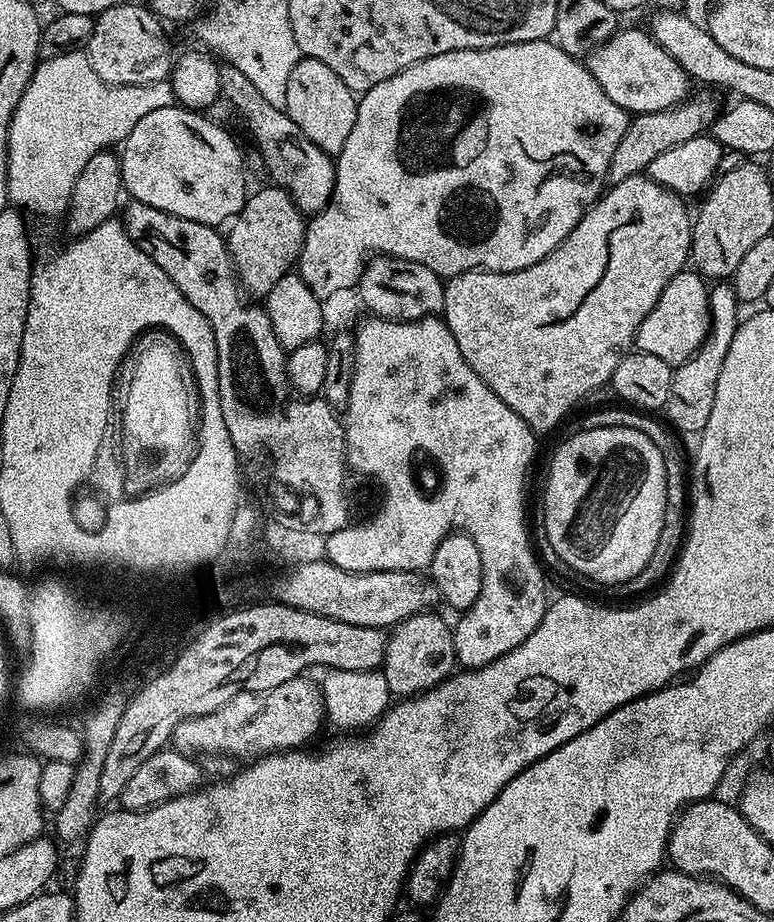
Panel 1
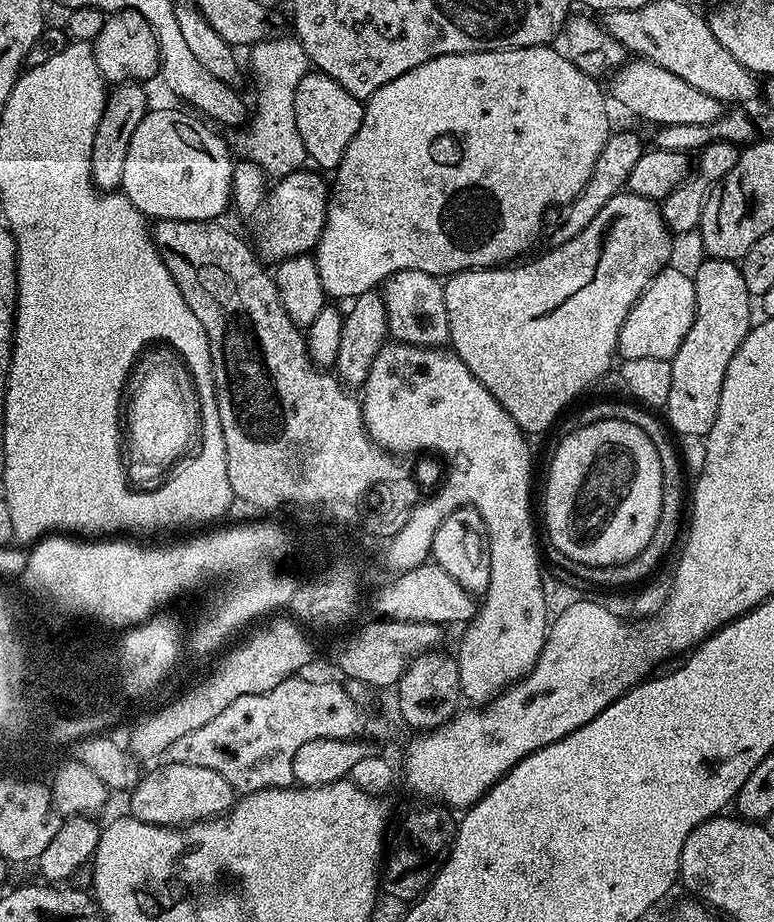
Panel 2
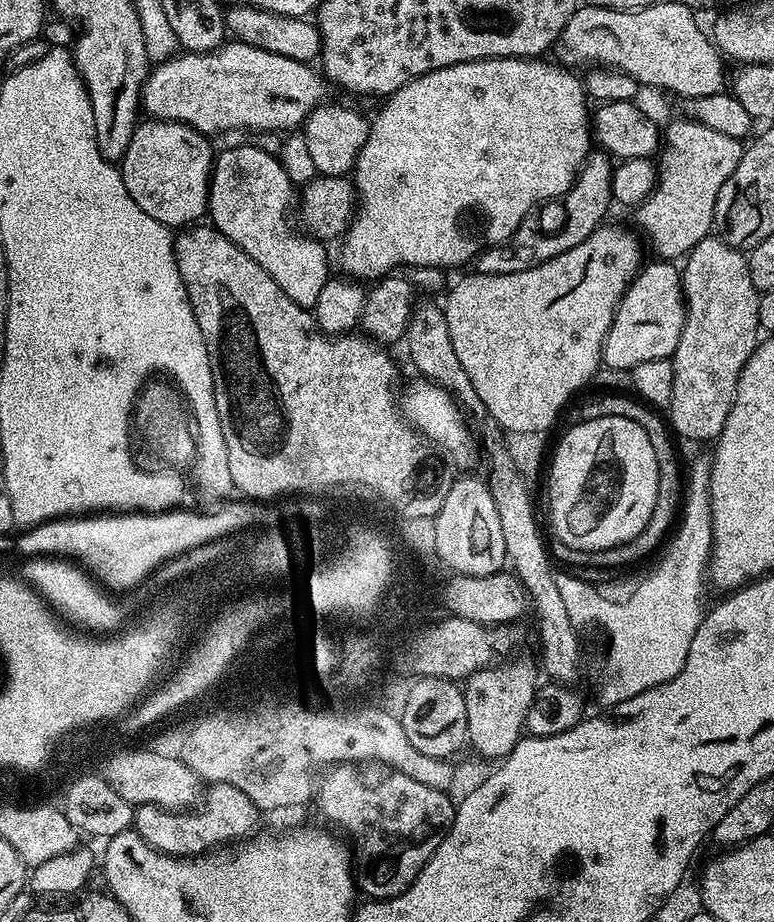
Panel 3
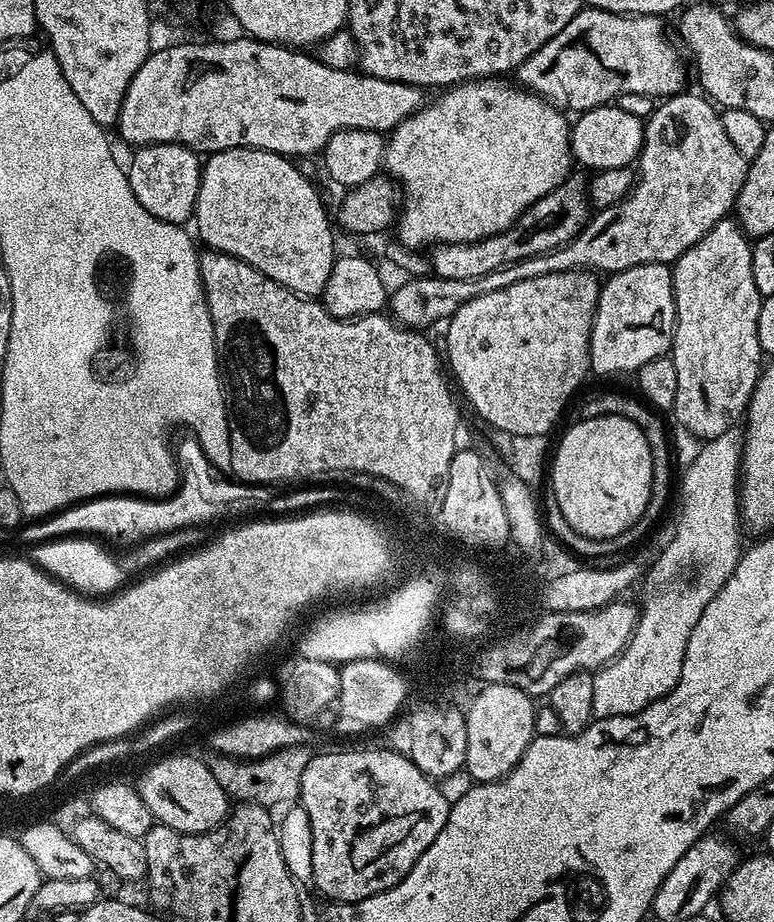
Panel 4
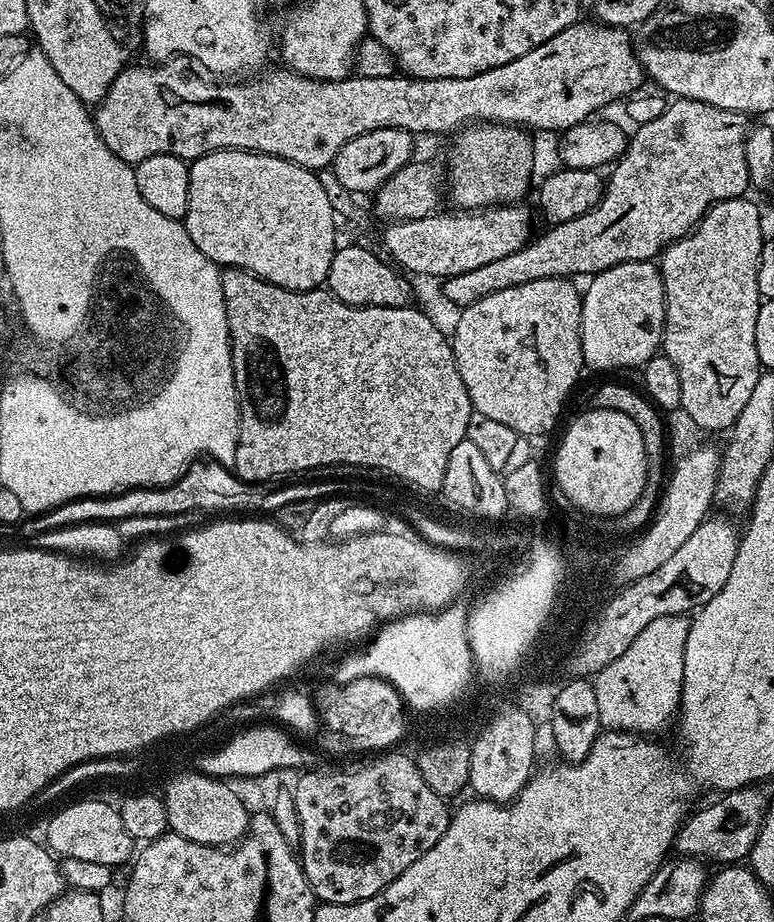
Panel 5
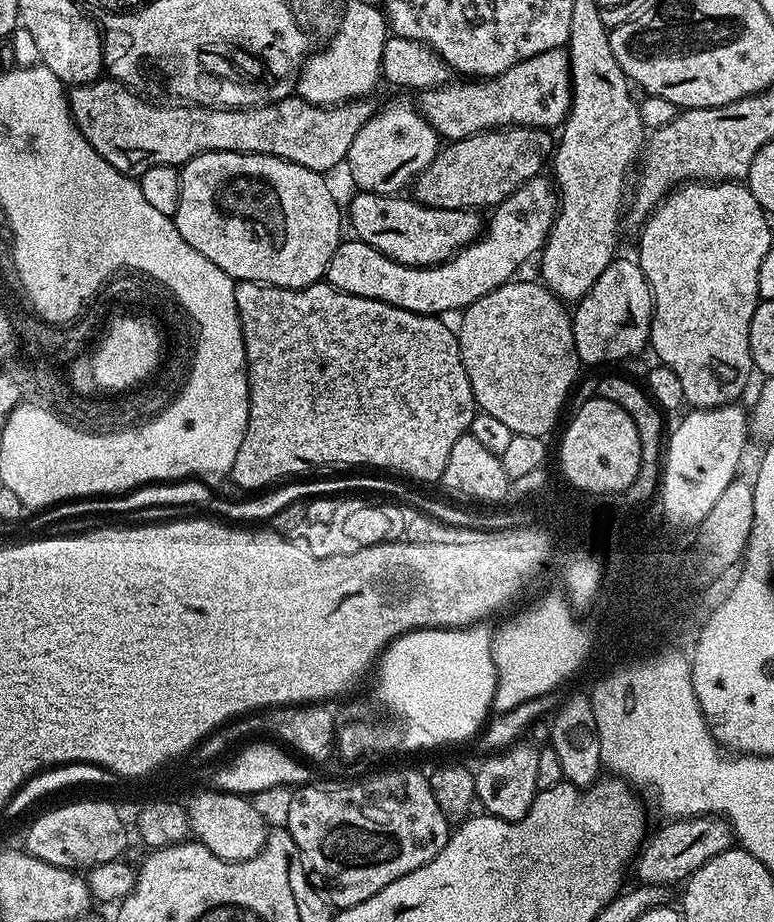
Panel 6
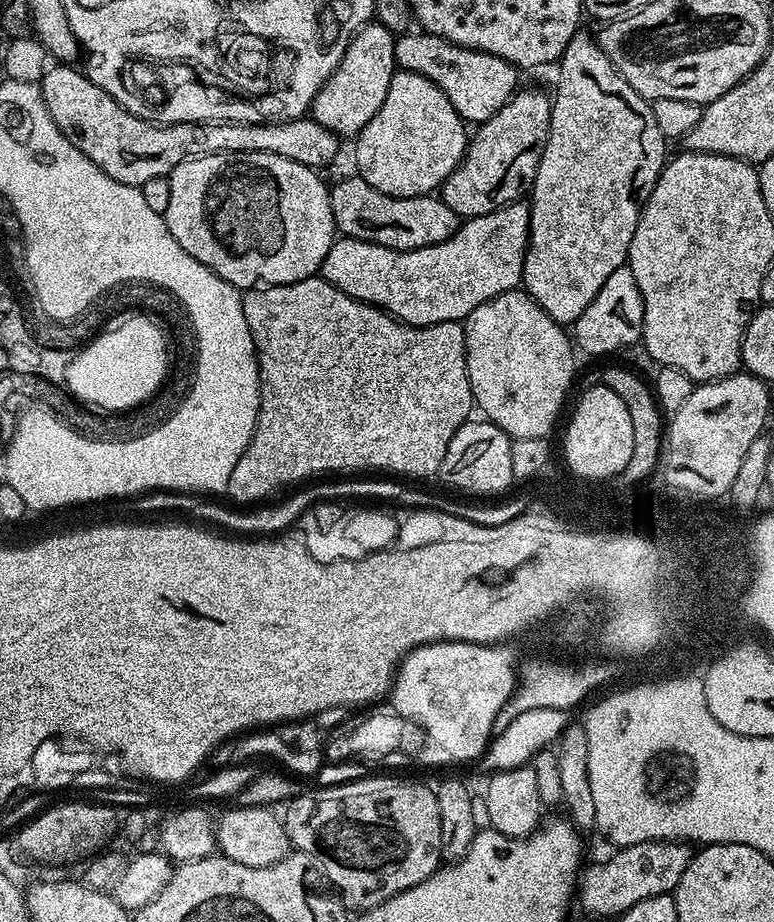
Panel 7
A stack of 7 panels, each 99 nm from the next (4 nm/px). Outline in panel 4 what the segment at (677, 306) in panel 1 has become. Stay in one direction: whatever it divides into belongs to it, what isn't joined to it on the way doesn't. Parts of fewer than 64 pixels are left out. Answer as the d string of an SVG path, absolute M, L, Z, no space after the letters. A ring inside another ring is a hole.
M643 264L611 273L601 283L592 323L588 343L591 371L600 376L612 376L615 372L634 374L646 362L669 355L675 333L676 299L669 265Z

